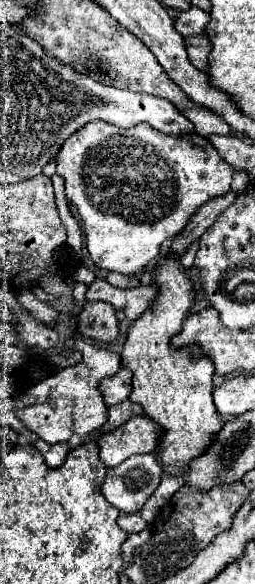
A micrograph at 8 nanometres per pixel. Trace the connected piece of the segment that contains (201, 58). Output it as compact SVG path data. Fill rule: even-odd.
M205 33L185 39L185 49L189 53L189 61L199 71L207 71L207 59L211 55L211 41L205 37Z

